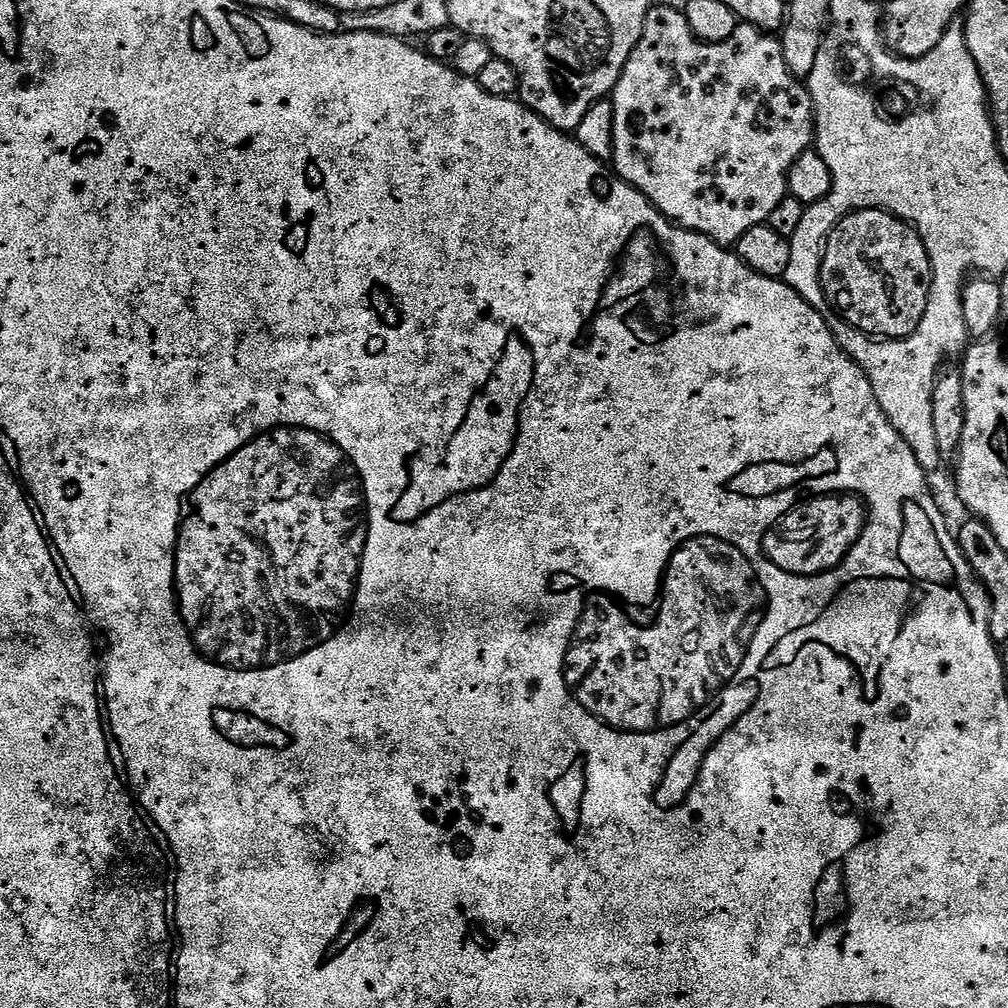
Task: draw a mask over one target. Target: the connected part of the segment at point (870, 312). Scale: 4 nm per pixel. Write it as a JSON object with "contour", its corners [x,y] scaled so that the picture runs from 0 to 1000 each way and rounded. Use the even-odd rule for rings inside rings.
{"contour":[[[853,206],[836,214],[821,233],[813,261],[813,279],[817,295],[843,323],[855,327],[863,335],[897,337],[911,327],[919,312],[925,287],[925,261],[915,236],[898,218],[875,206]]]}

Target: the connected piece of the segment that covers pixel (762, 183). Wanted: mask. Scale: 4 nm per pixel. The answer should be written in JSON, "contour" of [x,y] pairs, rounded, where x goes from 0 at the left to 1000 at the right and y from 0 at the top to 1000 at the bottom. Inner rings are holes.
{"contour":[[[663,4],[644,7],[641,22],[637,26],[637,38],[633,38],[633,46],[629,46],[605,98],[609,105],[609,153],[606,162],[610,174],[622,183],[628,183],[662,218],[685,230],[702,234],[709,242],[728,244],[736,232],[740,232],[740,228],[762,220],[764,212],[768,212],[768,204],[772,204],[772,200],[782,193],[784,165],[792,159],[792,153],[808,143],[808,112],[801,82],[788,74],[784,65],[780,65],[780,54],[776,54],[776,46],[767,33],[734,22],[720,42],[702,44],[687,33],[678,11],[674,7],[666,8]]]}

